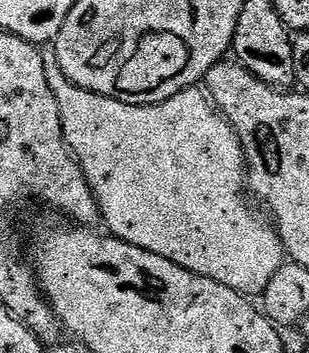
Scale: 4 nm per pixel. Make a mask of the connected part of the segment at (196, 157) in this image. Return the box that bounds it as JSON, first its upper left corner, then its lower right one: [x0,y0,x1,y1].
[41,46,287,298]

